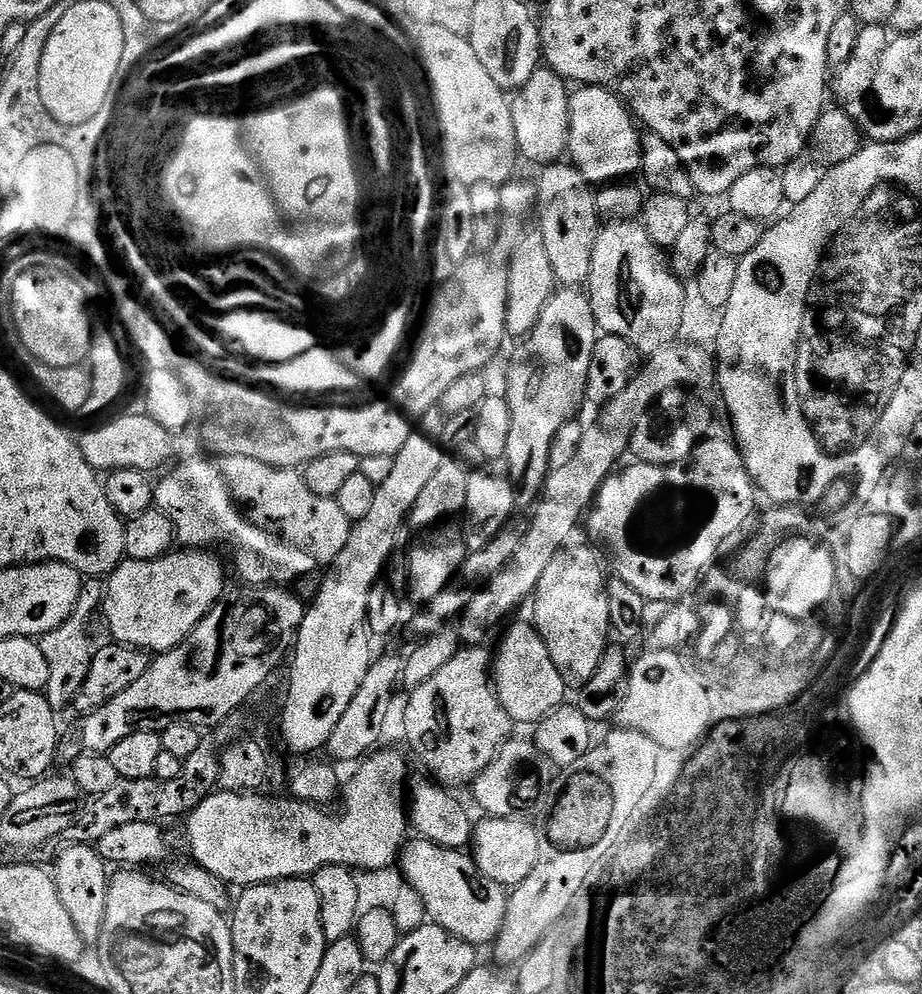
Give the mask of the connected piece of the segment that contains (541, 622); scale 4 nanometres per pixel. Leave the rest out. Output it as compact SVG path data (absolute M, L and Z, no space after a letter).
M565 546L546 566L546 574L538 582L530 600L531 623L539 632L558 674L562 674L569 689L585 688L602 662L602 654L610 646L610 608L606 591L606 575L600 569L600 560L588 548Z

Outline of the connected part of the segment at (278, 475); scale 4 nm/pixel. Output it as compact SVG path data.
M239 454L209 457L209 460L185 459L169 467L163 473L165 476L155 481L155 511L164 514L172 523L177 545L188 550L216 550L219 544L225 544L232 551L232 564L237 574L248 586L288 586L303 576L320 574L332 567L338 554L342 554L342 546L346 546L353 526L336 499L314 494L295 468L272 468L253 456Z

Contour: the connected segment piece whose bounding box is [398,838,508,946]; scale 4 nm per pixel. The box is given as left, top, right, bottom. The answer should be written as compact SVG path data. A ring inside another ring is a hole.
M419 838L413 841L401 851L398 868L408 879L405 880L407 887L412 888L422 900L427 919L469 946L491 945L506 914L508 901L505 893L500 890L484 892L485 885L470 871L469 857L463 851L439 848Z

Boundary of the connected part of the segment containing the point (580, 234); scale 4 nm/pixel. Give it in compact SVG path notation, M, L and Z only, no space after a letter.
M568 162L545 164L539 172L540 177L534 180L538 216L540 212L538 231L546 242L546 254L550 258L550 266L554 266L557 281L579 289L588 283L588 275L592 272L590 258L594 258L594 242L602 227L600 215L596 213L593 185Z

